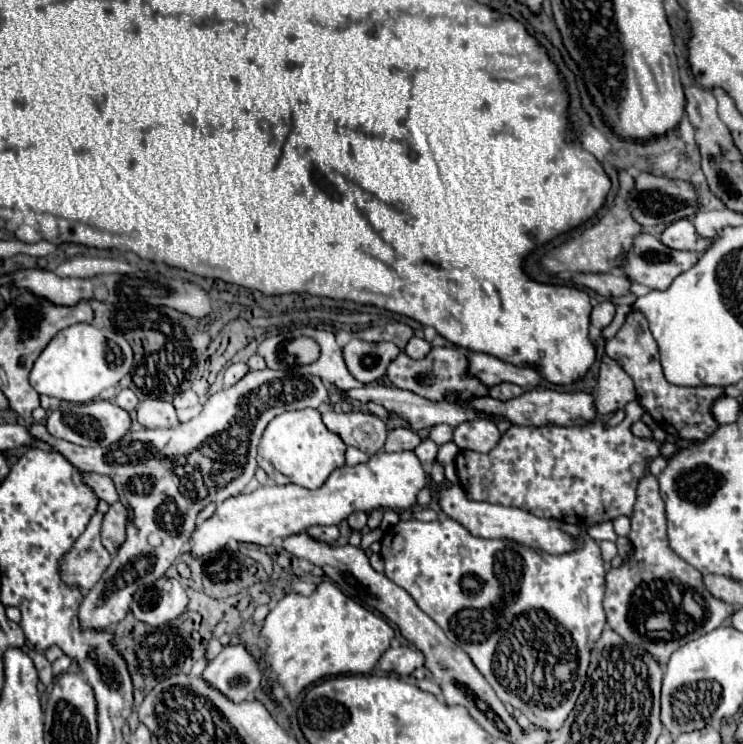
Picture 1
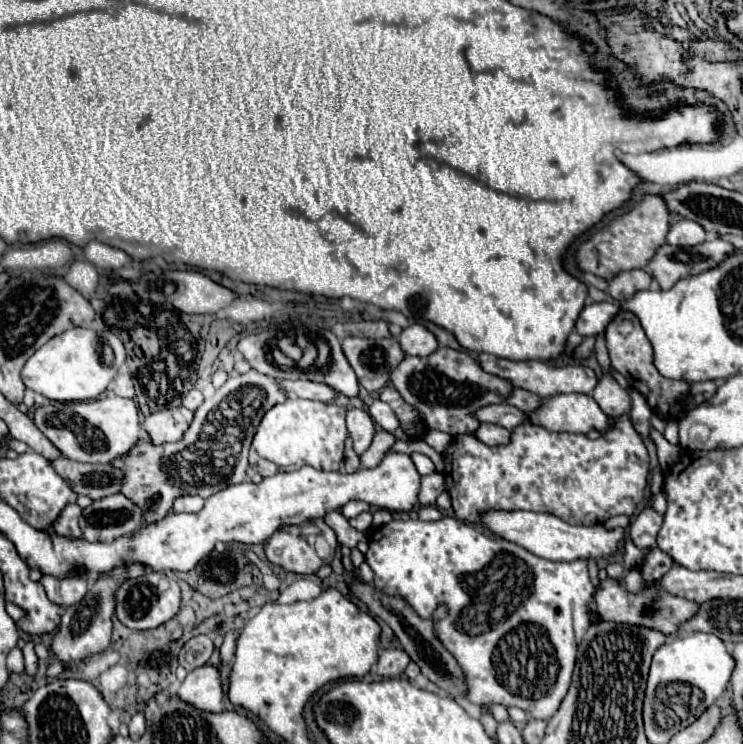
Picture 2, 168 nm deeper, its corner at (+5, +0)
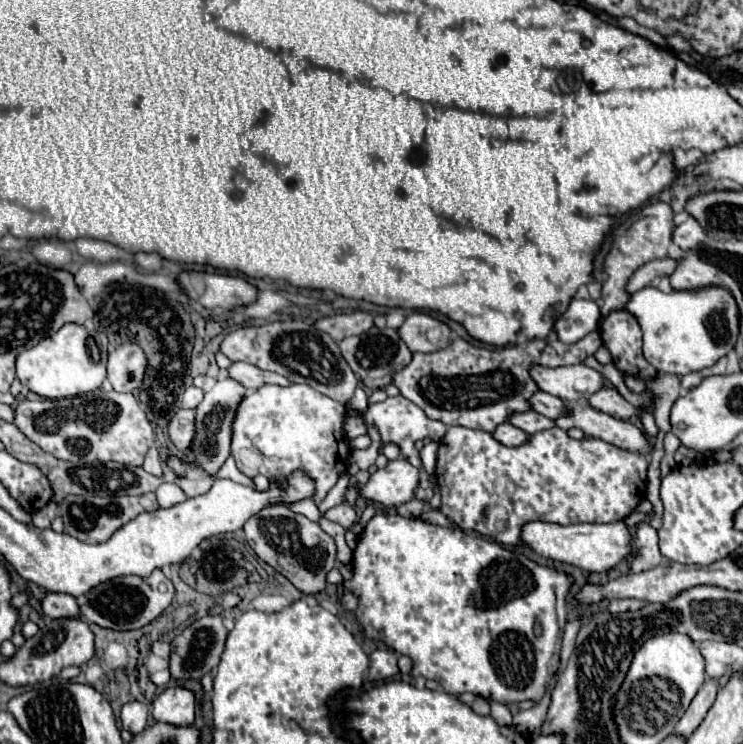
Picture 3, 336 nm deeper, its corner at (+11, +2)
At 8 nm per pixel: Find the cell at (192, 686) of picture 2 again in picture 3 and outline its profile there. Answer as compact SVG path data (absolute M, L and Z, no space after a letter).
M169 687L155 697L151 717L157 723L169 723L175 727L191 725L195 719L195 695L183 687Z

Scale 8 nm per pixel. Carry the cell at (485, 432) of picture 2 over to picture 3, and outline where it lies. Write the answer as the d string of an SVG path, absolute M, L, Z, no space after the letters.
M503 423L501 427L497 427L497 431L493 433L493 437L497 441L501 441L503 445L507 447L519 447L519 445L525 445L529 435L525 431L521 431L519 427L511 425L511 423Z

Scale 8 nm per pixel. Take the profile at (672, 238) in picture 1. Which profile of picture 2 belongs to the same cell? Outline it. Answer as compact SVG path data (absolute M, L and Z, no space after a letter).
M679 219L677 223L673 223L669 227L667 233L667 243L669 245L679 245L679 247L693 247L705 241L705 231L699 223L695 221L687 221L687 219Z

